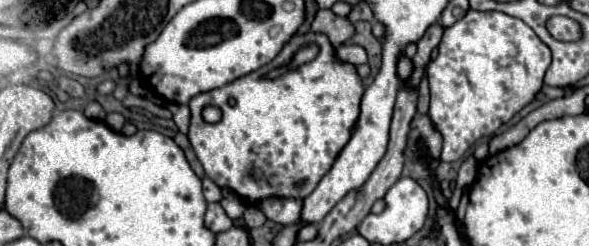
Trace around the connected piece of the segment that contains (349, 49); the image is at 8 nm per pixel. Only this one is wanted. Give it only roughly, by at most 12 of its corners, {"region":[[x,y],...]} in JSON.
{"region":[[344,44],[336,50],[340,62],[354,66],[368,62],[362,46]]}

